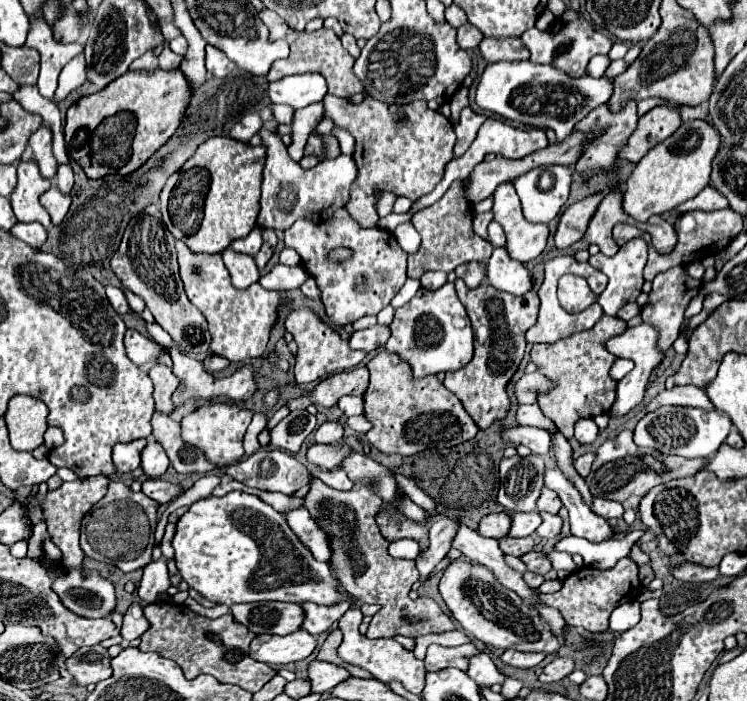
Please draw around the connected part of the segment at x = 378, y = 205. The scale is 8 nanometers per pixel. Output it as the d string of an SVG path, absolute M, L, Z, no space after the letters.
M377 189L377 191L375 191L375 197L377 197L377 199L375 199L375 209L377 209L379 217L389 215L389 213L391 213L391 207L393 207L393 201L395 201L395 195L389 193L389 191Z

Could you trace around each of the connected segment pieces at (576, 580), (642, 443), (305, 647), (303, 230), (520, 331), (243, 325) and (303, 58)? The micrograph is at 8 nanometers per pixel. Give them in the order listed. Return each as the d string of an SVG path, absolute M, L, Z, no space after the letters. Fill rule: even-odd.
M619 559L613 569L597 569L597 567L581 567L573 571L557 593L539 593L539 601L547 607L557 609L567 625L587 629L591 633L601 633L609 628L609 613L627 597L627 601L637 599L641 593L639 567L631 559Z
M659 407L647 413L635 427L635 443L639 447L649 447L665 455L681 457L709 457L725 441L731 429L731 419L719 411L701 411L693 407Z
M299 629L283 637L281 635L257 635L251 641L249 655L271 667L277 667L277 665L287 665L287 663L307 659L315 647L317 647L315 637L309 635L305 629Z
M345 207L337 209L325 223L303 219L293 223L285 231L285 247L295 249L307 271L317 279L327 317L335 325L349 325L359 317L377 315L407 279L407 253L397 245L395 237L385 229L365 229L357 225ZM335 247L351 247L355 255L343 263L329 263L327 253Z
M455 279L457 295L467 309L475 331L475 355L473 359L461 367L459 371L449 371L445 375L443 385L459 397L465 411L473 417L479 429L487 429L495 419L503 419L509 409L509 397L505 393L505 385L515 373L519 361L525 355L525 331L537 321L539 297L535 291L527 291L525 295L511 295L489 287L489 283L481 283L475 289L465 287L461 279Z
M177 241L177 255L179 255L179 273L185 285L185 293L189 301L205 315L211 333L211 353L229 359L231 363L239 363L245 359L261 357L267 349L269 331L275 319L277 309L277 291L267 291L259 283L249 285L247 289L239 291L231 285L229 273L223 265L219 253L205 255L193 253L185 243Z
M263 9L259 13L259 17L263 19L263 23L269 27L271 31L271 39L283 39L289 43L291 47L291 55L283 61L275 61L267 79L273 81L273 79L281 79L289 75L297 75L303 73L319 73L327 79L327 87L329 87L329 93L331 95L337 95L337 97L343 97L343 99L351 99L355 93L361 93L363 87L361 87L361 81L353 75L353 63L355 59L343 49L339 37L331 31L331 29L319 29L319 31L313 31L313 33L305 33L305 31L293 31L287 23L283 23L283 19L269 11L269 9Z

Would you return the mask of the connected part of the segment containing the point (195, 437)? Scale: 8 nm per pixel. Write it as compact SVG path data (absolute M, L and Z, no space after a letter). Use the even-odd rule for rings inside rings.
M207 403L193 413L185 415L181 421L181 437L187 445L193 445L203 451L205 459L215 467L227 467L243 457L243 435L251 423L253 413L239 409L237 405L225 403Z

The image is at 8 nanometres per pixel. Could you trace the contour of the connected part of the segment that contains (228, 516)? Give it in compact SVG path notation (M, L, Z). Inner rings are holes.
M231 491L223 497L207 497L207 499L201 499L201 501L195 501L187 513L183 513L177 521L177 531L175 531L175 537L171 541L173 549L175 549L175 565L179 569L179 575L181 579L191 587L195 589L199 595L203 595L207 601L211 601L213 605L237 605L237 603L257 603L257 601L289 601L289 603L307 603L307 601L313 601L317 605L335 605L335 603L341 603L345 599L353 599L349 593L341 593L339 591L339 581L333 577L331 569L327 563L317 563L317 559L313 557L313 553L309 551L309 547L305 547L297 535L287 527L287 521L285 521L285 515L275 511L273 507L269 507L265 501L261 501L257 495L249 495L249 493L243 493L243 491Z

